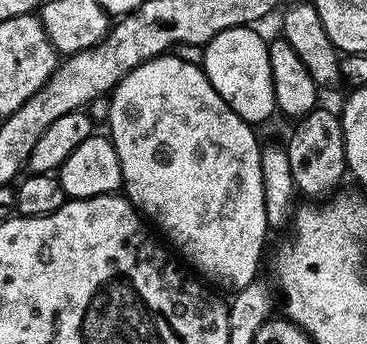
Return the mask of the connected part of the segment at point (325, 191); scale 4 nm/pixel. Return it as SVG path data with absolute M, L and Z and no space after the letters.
M318 105L309 115L295 124L292 136L286 142L290 157L290 173L294 173L296 190L301 196L312 201L320 201L331 196L337 190L340 178L346 175L348 162L344 148L344 134L340 116L334 110L327 111L324 105Z

